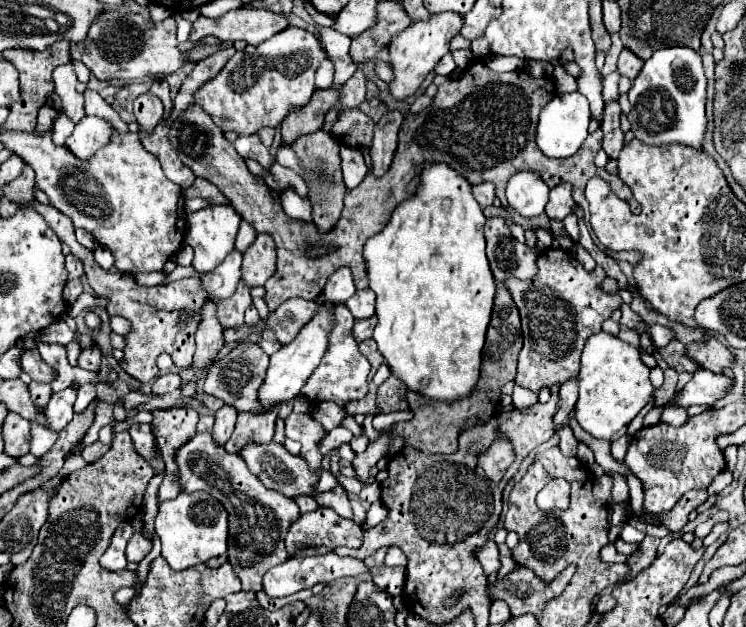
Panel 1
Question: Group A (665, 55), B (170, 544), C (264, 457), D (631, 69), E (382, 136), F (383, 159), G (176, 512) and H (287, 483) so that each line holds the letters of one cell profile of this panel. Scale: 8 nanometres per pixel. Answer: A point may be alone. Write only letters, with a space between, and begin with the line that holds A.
A
B G
C H
D
E F

